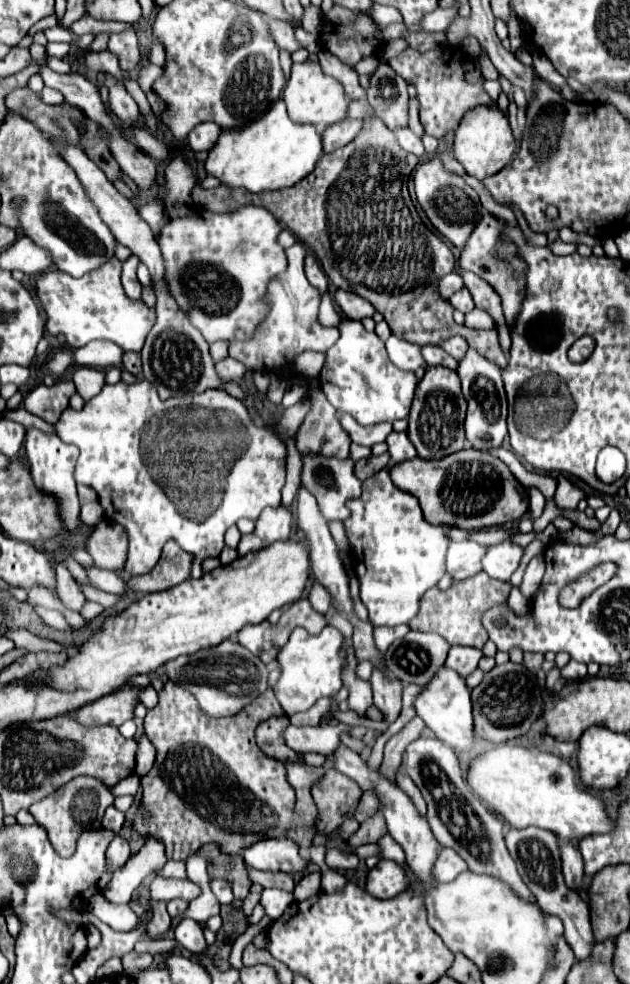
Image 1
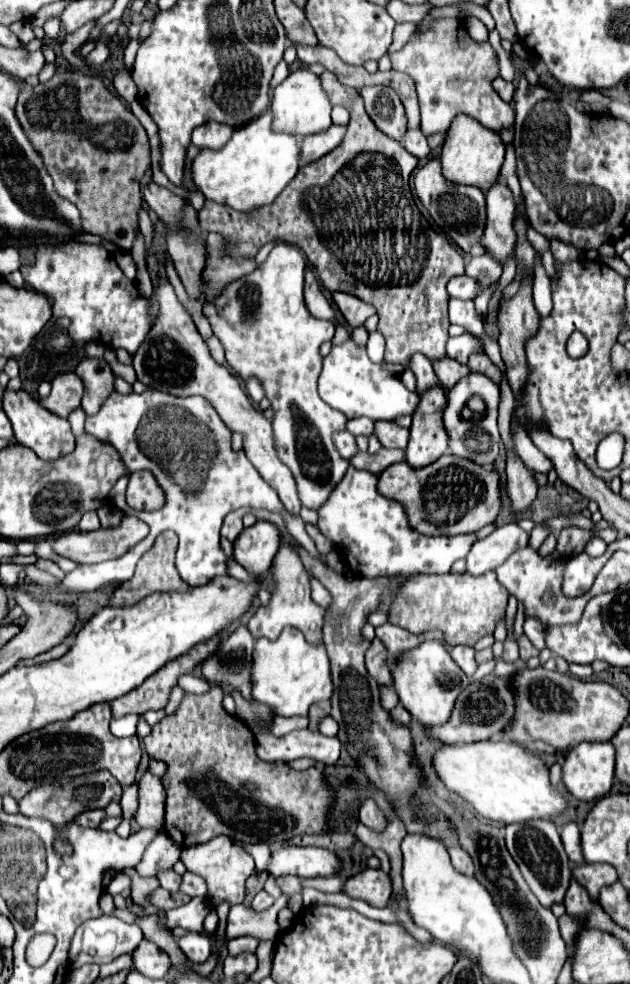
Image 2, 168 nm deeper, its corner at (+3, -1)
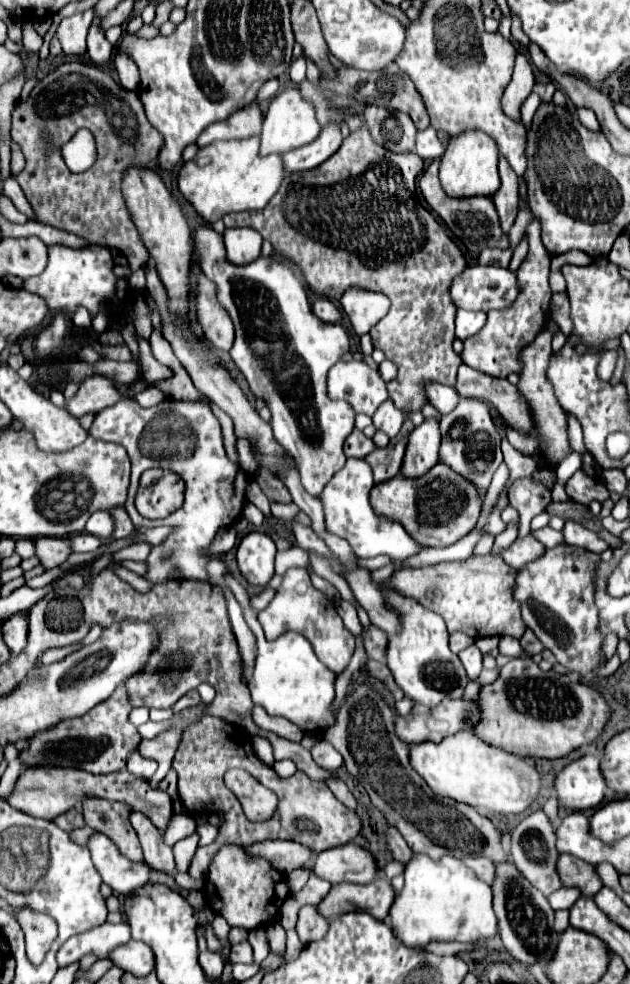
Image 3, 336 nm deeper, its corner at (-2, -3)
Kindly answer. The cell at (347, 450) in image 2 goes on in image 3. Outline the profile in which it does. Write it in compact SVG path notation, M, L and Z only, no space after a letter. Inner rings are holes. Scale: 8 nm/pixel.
M353 430L345 440L345 456L349 458L365 458L373 450L375 450L373 440L367 438L361 430Z

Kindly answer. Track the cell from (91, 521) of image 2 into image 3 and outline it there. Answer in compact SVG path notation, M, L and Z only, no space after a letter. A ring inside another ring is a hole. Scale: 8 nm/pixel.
M95 512L95 514L91 514L91 518L87 520L85 530L89 534L97 536L97 538L107 540L111 536L111 532L113 532L113 520L111 520L109 512Z

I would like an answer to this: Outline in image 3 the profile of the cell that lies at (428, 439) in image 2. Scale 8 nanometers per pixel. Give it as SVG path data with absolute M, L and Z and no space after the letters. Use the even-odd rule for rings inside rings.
M425 418L425 422L415 428L409 436L401 474L407 478L419 478L429 472L437 462L437 450L441 446L441 430L435 418Z

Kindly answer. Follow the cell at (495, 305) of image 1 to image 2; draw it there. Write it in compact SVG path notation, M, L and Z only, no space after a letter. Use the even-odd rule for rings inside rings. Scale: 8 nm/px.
M484 254L480 258L472 258L466 264L466 274L468 276L476 276L478 280L488 280L488 284L492 284L492 282L496 282L500 278L502 266L490 254Z

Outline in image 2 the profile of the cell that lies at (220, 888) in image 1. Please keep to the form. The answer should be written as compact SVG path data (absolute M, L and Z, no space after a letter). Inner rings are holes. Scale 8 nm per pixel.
M186 872L182 876L182 884L180 884L180 892L188 894L188 896L198 896L198 898L206 898L206 884L204 880L200 880L200 876L192 874L192 872Z

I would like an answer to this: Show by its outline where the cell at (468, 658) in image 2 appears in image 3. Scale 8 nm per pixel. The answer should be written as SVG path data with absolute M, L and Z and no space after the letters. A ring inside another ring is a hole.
M473 644L473 646L465 648L465 650L461 650L459 652L459 658L461 658L461 662L463 662L465 670L467 670L467 676L471 680L479 678L479 674L481 674L481 658L483 658L481 656L481 650Z

